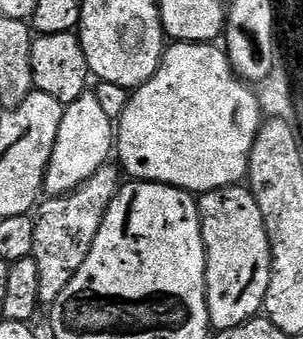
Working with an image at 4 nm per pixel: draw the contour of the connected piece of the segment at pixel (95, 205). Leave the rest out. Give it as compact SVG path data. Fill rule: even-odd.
M108 163L96 170L96 174L92 174L92 178L88 178L88 182L84 182L75 192L69 192L66 196L51 196L39 203L34 216L36 239L32 245L32 256L40 278L40 305L54 305L56 298L64 294L68 282L76 278L76 270L84 266L84 258L88 258L88 250L92 250L92 242L96 242L100 222L104 222L104 214L108 214L108 206L118 193L118 176L119 169Z

